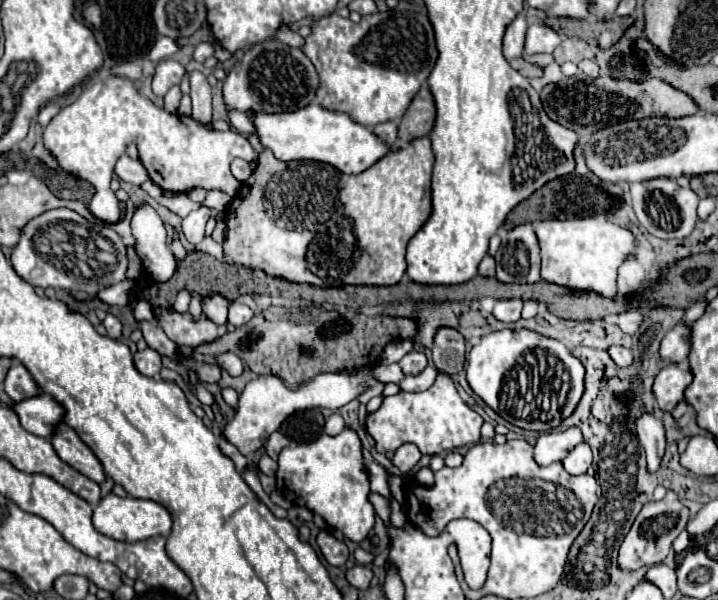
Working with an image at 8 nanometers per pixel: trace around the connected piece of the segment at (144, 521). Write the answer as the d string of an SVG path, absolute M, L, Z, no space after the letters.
M108 494L100 500L100 504L94 508L92 522L100 534L120 542L140 542L152 536L168 536L172 530L172 516L162 504L154 500L132 498L132 496L120 498L116 494Z

